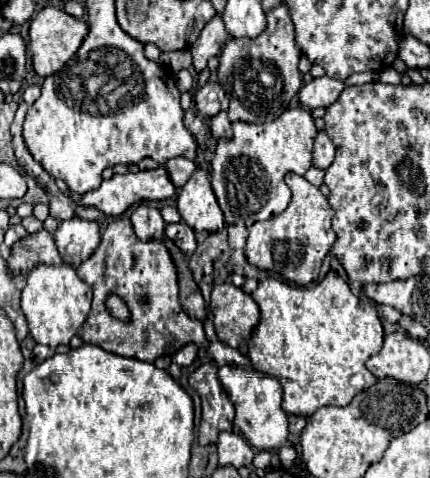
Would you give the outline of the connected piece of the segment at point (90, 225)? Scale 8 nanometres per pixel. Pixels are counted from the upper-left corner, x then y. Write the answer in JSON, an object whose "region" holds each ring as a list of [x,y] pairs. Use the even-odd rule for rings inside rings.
{"region":[[[74,216],[72,220],[62,220],[54,230],[54,242],[58,246],[64,262],[78,266],[88,260],[100,244],[100,226],[92,220],[82,220]]]}

